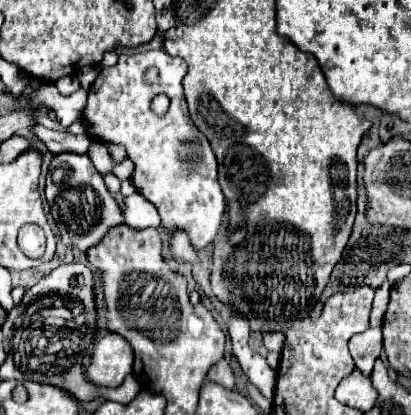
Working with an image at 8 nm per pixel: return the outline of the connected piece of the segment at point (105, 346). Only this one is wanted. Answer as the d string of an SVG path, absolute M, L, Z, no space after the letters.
M117 333L99 339L93 349L93 359L87 369L89 379L103 387L119 387L133 371L133 349Z

